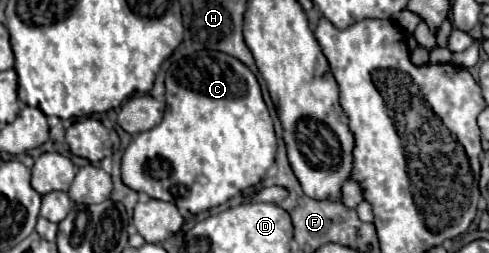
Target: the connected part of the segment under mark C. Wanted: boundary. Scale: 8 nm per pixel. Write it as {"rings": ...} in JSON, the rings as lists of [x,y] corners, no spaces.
{"rings":[[[200,50],[200,52],[194,52],[194,54],[174,62],[168,68],[168,72],[166,72],[166,112],[164,112],[164,120],[158,126],[154,126],[152,130],[140,132],[132,138],[130,146],[126,148],[126,152],[122,156],[122,180],[124,180],[126,186],[130,186],[136,192],[146,192],[150,198],[164,200],[164,202],[170,202],[178,208],[186,208],[192,214],[198,214],[198,212],[204,212],[208,208],[220,206],[226,200],[240,194],[242,190],[258,184],[264,178],[264,174],[268,172],[268,168],[274,164],[274,156],[276,156],[276,134],[274,134],[272,118],[270,118],[270,112],[264,104],[262,90],[260,90],[260,84],[258,84],[256,76],[238,58],[232,58],[228,54],[220,54],[216,50]]]}

